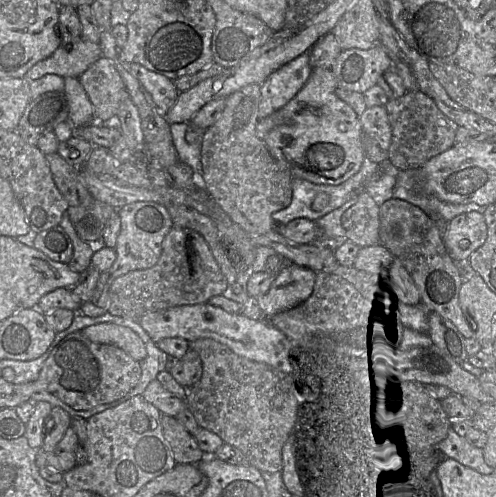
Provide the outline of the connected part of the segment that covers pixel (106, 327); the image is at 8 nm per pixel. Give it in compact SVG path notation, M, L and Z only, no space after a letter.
M101 324L88 327L82 333L94 343L119 347L136 361L141 362L147 356L145 344L130 328L116 324Z

